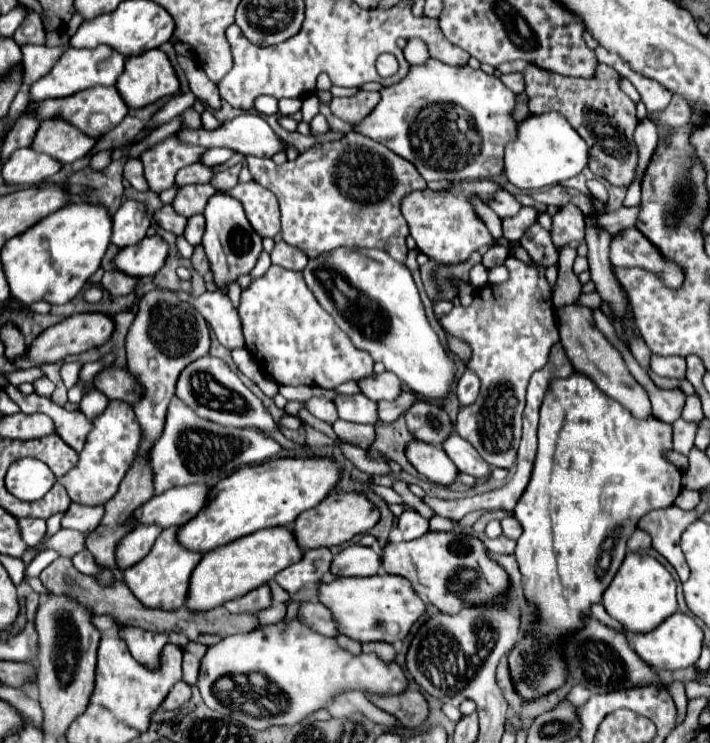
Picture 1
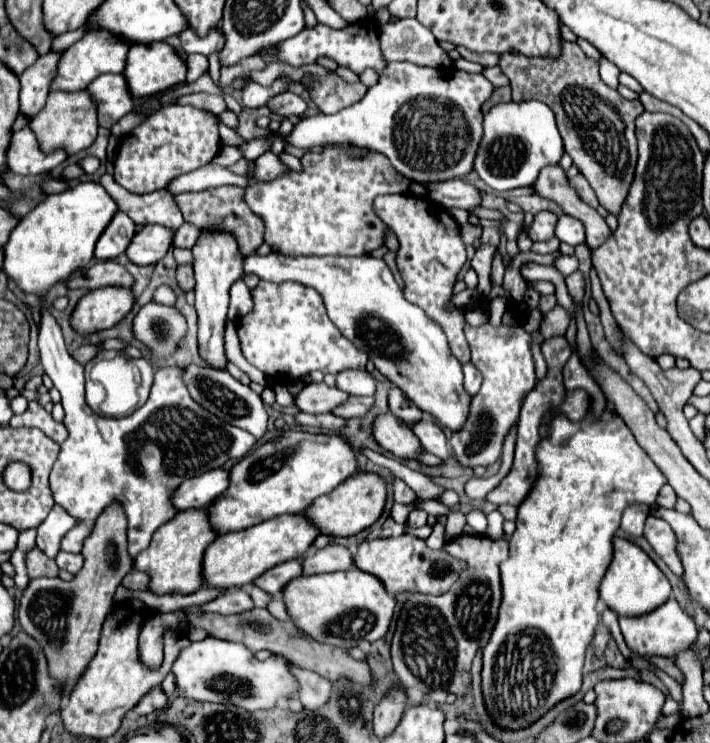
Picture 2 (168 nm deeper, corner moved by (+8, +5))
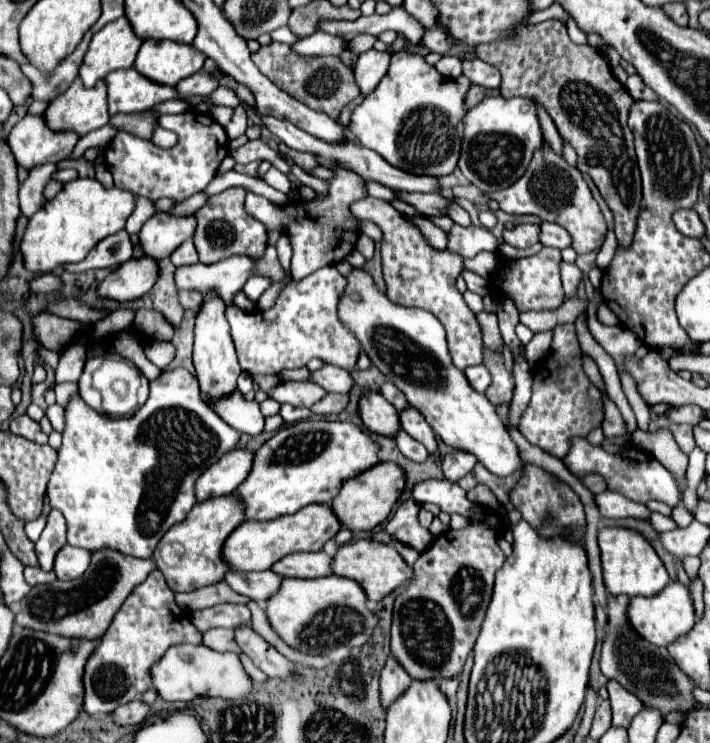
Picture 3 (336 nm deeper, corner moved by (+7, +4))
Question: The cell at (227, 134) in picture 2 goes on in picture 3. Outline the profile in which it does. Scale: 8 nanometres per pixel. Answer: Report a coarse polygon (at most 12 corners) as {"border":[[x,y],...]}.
{"border":[[271,167],[263,179],[288,195],[292,187],[288,177]]}

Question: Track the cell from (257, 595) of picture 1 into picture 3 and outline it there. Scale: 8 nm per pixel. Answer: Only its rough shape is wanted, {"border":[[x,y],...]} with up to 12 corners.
{"border":[[221,603],[193,611],[191,623],[199,631],[213,627],[237,629],[249,623],[247,605]]}

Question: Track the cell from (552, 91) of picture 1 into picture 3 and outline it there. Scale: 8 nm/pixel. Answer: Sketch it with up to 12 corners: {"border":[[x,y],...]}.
{"border":[[561,21],[475,47],[531,97],[633,239],[635,99]]}

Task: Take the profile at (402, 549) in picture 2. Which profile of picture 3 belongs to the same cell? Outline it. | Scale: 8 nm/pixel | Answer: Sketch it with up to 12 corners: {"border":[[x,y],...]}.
{"border":[[341,545],[333,573],[361,581],[369,601],[409,583],[393,545]]}

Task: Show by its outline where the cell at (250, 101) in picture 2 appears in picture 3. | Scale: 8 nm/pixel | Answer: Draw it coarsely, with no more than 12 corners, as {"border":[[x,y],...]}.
{"border":[[239,105],[231,123],[225,127],[229,139],[247,129],[247,107]]}

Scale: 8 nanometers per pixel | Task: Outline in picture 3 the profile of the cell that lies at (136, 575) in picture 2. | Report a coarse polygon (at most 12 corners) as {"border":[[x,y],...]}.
{"border":[[159,569],[113,617],[85,665],[83,711],[113,713],[151,667],[201,643]]}

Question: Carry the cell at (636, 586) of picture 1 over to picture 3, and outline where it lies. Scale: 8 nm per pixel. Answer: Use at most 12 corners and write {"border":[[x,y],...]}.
{"border":[[603,527],[603,581],[613,597],[653,597],[669,575],[643,535]]}

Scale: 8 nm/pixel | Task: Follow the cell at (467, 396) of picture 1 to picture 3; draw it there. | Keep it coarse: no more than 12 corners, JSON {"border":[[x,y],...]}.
{"border":[[485,365],[467,367],[469,383],[479,393],[491,385]]}

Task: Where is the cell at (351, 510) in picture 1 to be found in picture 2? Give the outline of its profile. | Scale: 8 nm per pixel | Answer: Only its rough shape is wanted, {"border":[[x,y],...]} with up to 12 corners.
{"border":[[360,472],[312,502],[320,534],[352,536],[386,504],[386,482]]}

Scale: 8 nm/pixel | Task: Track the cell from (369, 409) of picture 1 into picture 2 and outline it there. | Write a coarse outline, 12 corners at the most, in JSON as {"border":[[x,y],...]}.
{"border":[[324,382],[306,384],[294,406],[302,412],[324,414],[348,398]]}

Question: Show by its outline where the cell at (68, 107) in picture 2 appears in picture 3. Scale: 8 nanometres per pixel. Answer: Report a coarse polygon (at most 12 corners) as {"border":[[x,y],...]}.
{"border":[[75,79],[43,115],[51,131],[83,137],[109,123],[99,81]]}

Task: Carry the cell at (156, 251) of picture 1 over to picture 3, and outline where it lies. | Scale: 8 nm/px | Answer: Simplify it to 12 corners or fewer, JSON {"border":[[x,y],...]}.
{"border":[[157,213],[139,231],[143,253],[169,257],[191,239],[195,217]]}

